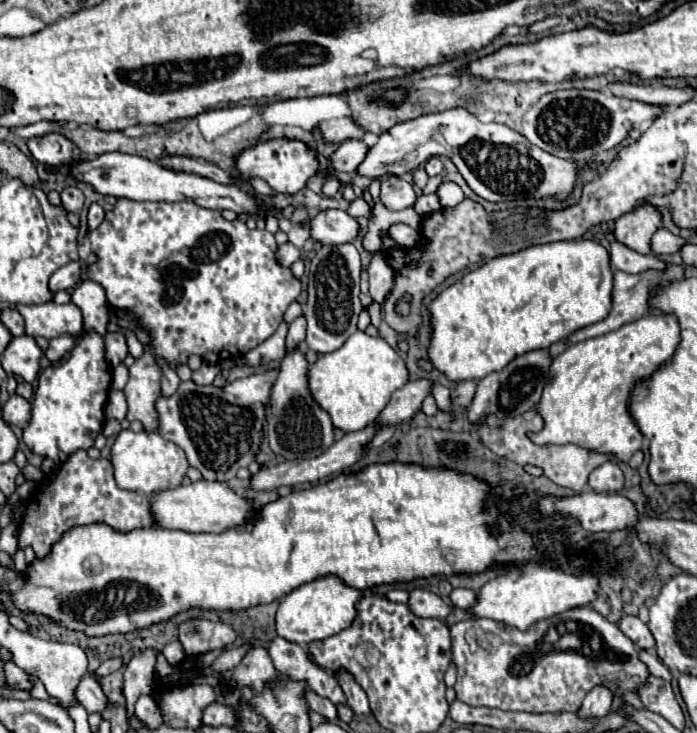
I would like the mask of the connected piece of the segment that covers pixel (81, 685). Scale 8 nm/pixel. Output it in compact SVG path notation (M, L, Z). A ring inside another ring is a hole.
M86 672L80 682L78 682L78 688L76 688L76 694L74 694L74 700L84 706L88 710L88 714L92 712L102 712L106 706L108 706L108 698L106 694L102 692L100 684L96 682L96 678L92 678L90 672Z

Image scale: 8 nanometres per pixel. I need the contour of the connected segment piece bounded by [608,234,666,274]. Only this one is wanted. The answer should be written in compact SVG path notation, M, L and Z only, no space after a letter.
M612 234L608 236L608 242L610 242L610 256L612 256L612 264L618 268L618 270L624 270L628 274L640 274L642 270L650 270L650 268L656 268L656 270L662 270L662 266L666 266L664 260L660 260L658 256L654 254L638 254L636 250L620 244Z

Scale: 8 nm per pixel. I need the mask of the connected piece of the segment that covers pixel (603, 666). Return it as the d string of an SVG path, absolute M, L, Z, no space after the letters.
M588 606L568 610L566 614L558 614L542 622L534 622L534 626L524 632L488 618L472 618L452 624L450 634L452 660L458 668L458 680L454 686L456 698L470 706L488 706L512 712L576 712L582 704L582 698L596 684L610 686L614 696L622 698L626 690L636 692L638 684L650 676L648 668L638 658L634 642L624 636L616 624L610 624L602 614Z

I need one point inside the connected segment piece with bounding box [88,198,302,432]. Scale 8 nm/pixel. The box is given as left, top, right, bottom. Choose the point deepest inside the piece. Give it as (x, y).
(224, 293)

